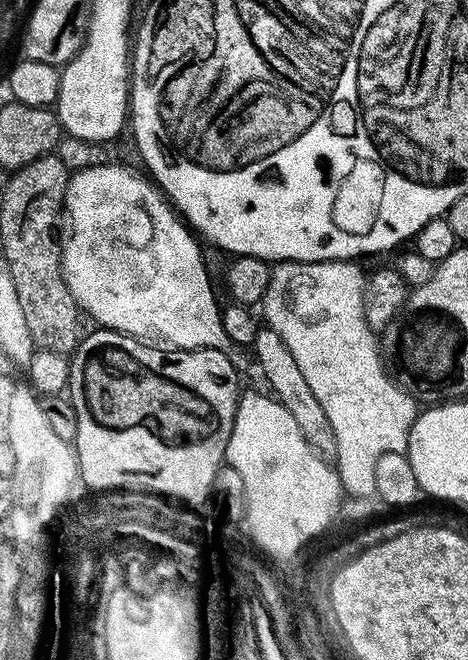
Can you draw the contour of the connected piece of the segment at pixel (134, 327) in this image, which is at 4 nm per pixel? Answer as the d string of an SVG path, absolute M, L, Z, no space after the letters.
M111 162L90 166L86 170L78 170L69 175L64 210L67 223L72 223L72 233L69 236L67 233L62 247L64 250L64 277L66 286L70 286L70 294L74 294L77 304L87 315L89 312L97 320L95 323L101 328L113 328L115 332L124 332L127 336L133 336L135 340L142 340L165 350L189 352L195 348L215 348L220 353L226 354L237 375L244 376L251 371L254 372L258 365L251 351L243 344L232 342L227 336L226 330L223 329L222 308L221 305L216 305L216 296L212 293L212 280L208 277L207 270L204 269L204 256L200 253L199 246L196 245L197 237L190 231L189 225L177 215L173 205L165 199L159 187L153 186L147 179L145 180L139 180L130 169L123 168L120 164L111 164Z

